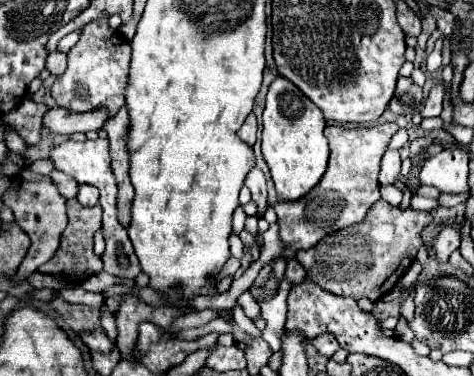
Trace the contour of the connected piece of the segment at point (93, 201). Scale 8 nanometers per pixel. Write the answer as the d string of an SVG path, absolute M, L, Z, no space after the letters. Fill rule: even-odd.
M81 185L79 187L79 193L77 193L77 201L83 205L83 207L93 207L99 203L99 191L91 185Z

